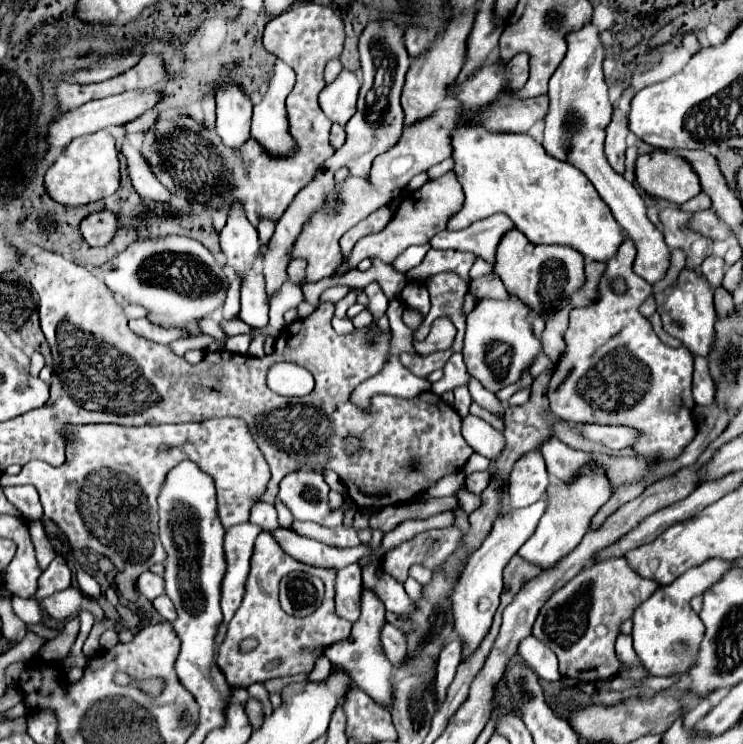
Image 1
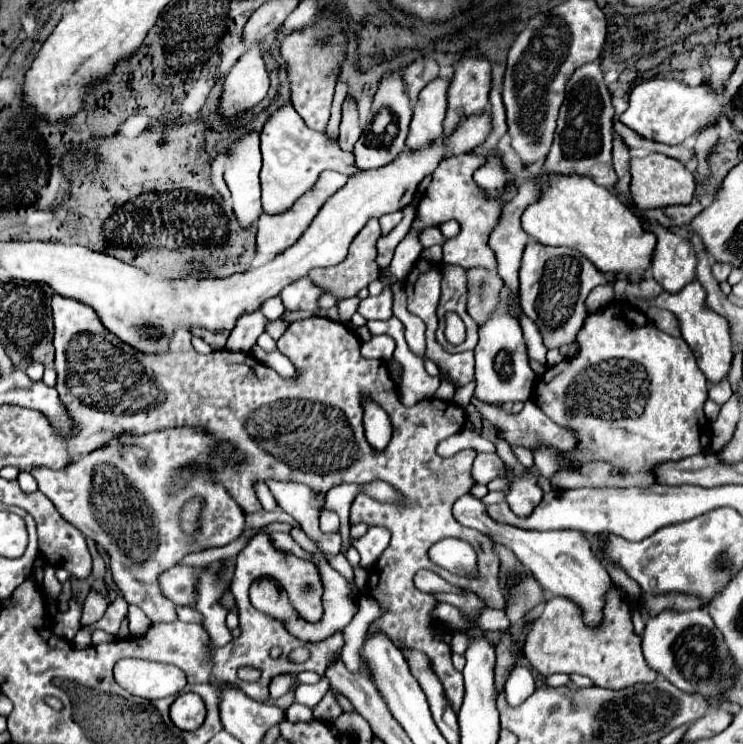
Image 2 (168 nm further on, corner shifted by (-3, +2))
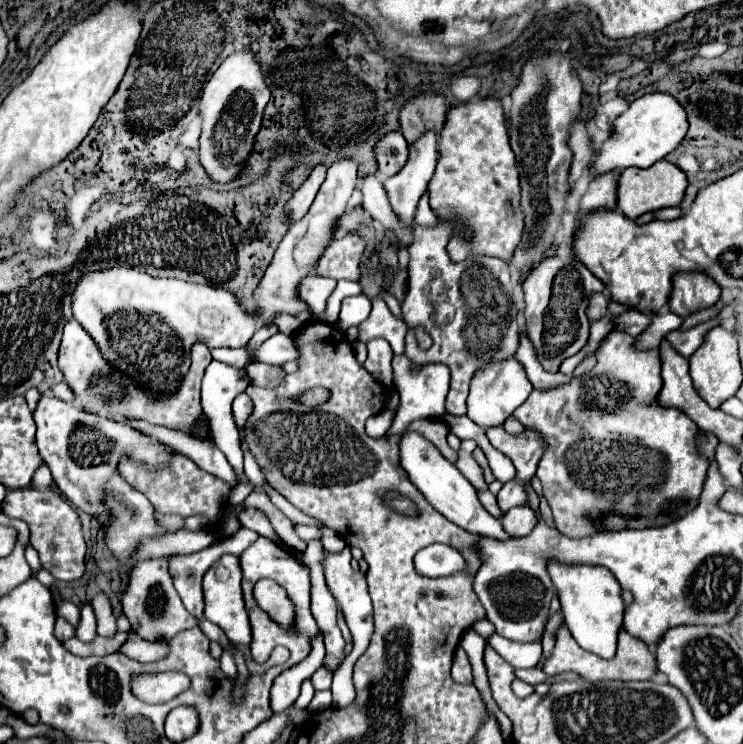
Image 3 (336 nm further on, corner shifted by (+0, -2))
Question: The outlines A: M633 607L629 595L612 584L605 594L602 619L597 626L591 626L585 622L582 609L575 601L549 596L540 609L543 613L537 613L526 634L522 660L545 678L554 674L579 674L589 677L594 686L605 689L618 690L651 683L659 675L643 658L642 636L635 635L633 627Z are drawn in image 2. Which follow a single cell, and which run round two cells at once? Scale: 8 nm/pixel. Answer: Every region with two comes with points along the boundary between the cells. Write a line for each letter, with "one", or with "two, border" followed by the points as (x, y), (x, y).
A: one

